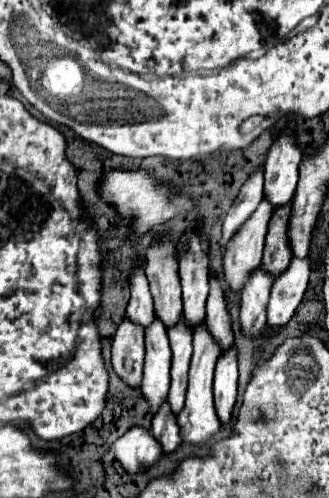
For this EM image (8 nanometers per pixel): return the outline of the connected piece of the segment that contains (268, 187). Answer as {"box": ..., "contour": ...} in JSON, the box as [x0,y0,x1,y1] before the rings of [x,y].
{"box":[264,126,302,210],"contour":[[[290,126],[272,144],[264,164],[264,198],[270,202],[272,210],[292,202],[298,184],[300,162],[302,154],[296,146]]]}

